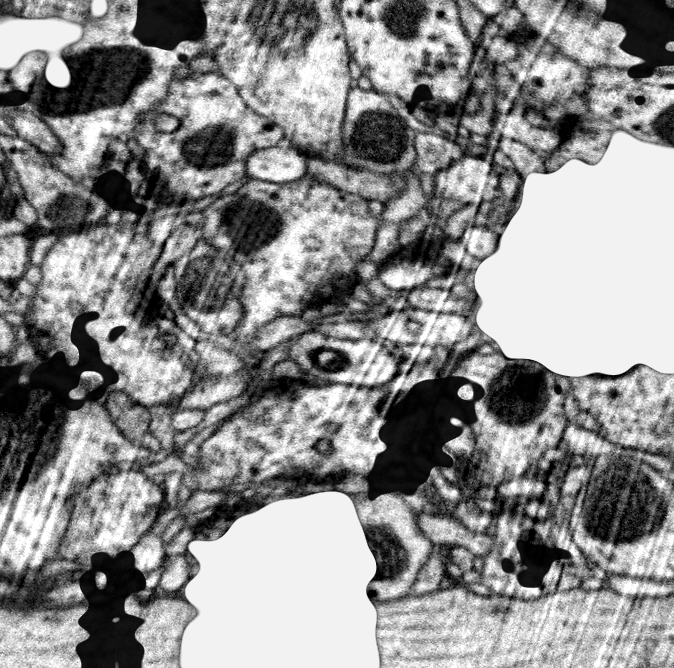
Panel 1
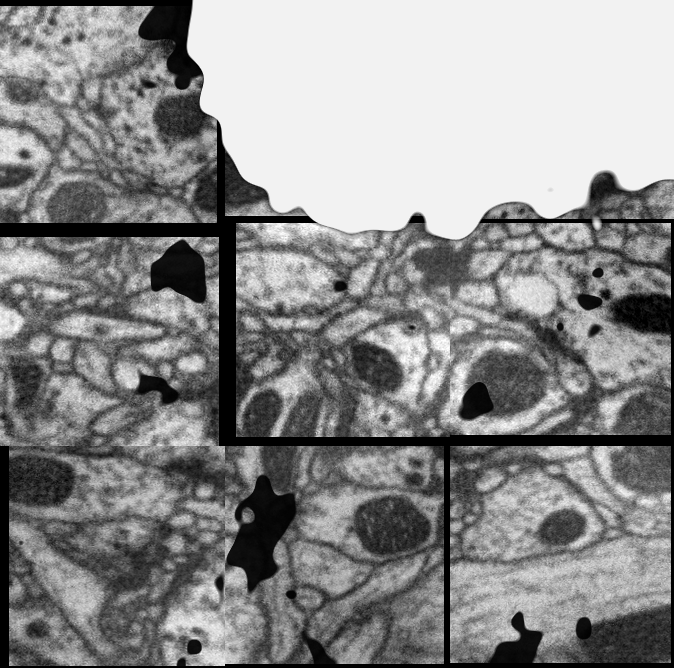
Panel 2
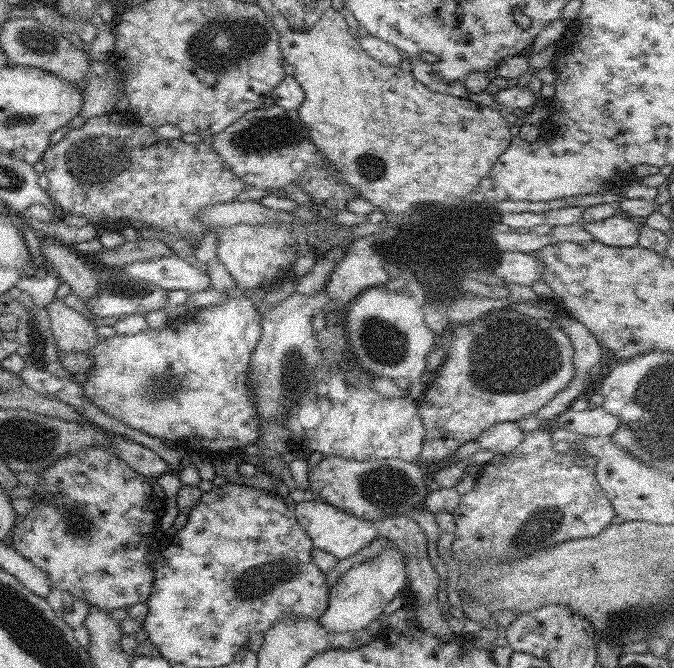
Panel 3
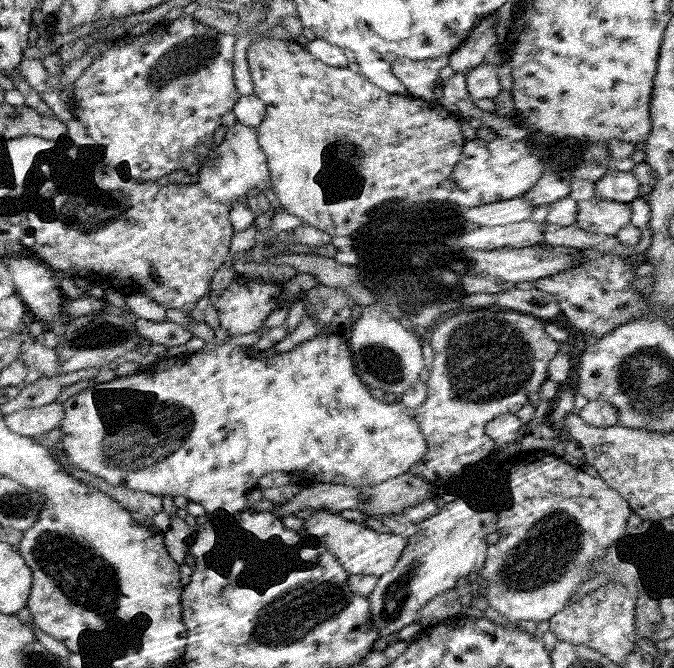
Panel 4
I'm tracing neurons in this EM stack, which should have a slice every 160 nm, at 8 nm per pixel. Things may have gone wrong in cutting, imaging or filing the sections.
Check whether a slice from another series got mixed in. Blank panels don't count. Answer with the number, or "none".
none

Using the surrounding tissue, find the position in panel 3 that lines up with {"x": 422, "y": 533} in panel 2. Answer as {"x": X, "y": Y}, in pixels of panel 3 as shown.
{"x": 413, "y": 499}

